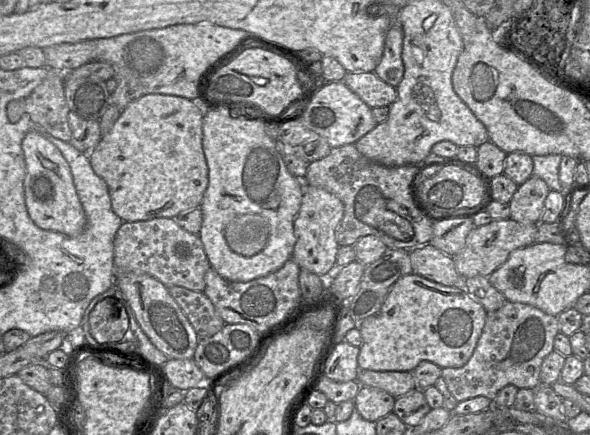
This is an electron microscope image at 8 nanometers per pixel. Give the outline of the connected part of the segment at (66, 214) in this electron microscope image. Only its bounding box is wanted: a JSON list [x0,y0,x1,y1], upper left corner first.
[21,130,87,236]

